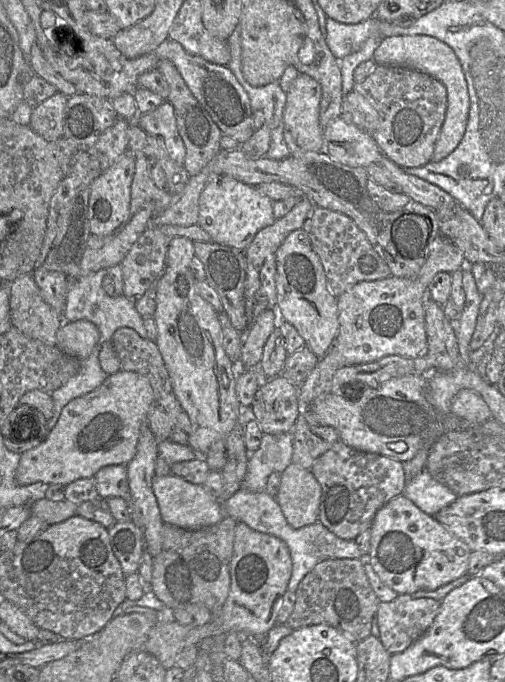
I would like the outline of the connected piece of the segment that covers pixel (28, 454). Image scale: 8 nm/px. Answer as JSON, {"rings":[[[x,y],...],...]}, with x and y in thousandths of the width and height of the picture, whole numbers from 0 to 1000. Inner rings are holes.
{"rings":[[[244,544],[214,550],[210,557],[188,572],[150,582],[133,591],[111,623],[93,633],[81,650],[65,658],[40,666],[30,692],[38,711],[73,707],[95,710],[133,710],[158,702],[178,701],[206,683],[251,682],[267,669],[277,635],[291,623],[291,610],[305,589],[305,576],[293,556],[263,544]]]}

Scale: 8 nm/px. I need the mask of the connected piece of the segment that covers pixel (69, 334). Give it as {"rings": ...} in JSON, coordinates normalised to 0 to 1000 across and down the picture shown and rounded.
{"rings":[[[168,468],[127,471],[111,488],[113,507],[158,528],[172,525],[196,500],[192,478]]]}

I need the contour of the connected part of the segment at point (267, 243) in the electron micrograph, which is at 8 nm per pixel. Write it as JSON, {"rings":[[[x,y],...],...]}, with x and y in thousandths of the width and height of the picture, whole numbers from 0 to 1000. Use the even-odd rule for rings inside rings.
{"rings":[[[596,287],[580,306],[562,318],[515,337],[499,356],[483,368],[487,380],[487,409],[483,424],[489,481],[527,455],[549,453],[547,428],[547,370],[566,348],[580,339],[598,336],[602,326],[622,306],[622,298],[606,287]]]}

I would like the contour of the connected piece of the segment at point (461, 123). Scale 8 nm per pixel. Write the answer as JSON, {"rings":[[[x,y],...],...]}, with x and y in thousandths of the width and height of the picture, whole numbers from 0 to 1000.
{"rings":[[[848,51],[776,53],[756,57],[735,87],[743,94],[796,97],[844,107],[879,123],[885,132],[885,160],[879,180],[861,210],[855,238],[885,230],[915,205],[931,163],[931,142],[921,110],[897,72]]]}

